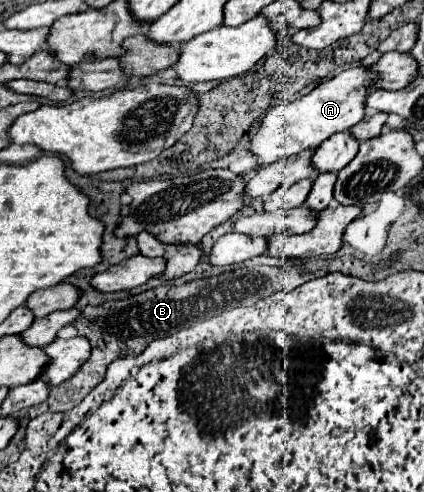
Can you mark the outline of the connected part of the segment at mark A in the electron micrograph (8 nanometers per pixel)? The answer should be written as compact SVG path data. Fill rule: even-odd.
M354 66L318 84L310 94L270 108L248 146L248 150L256 156L258 168L286 160L304 150L316 150L332 134L346 132L358 124L364 116L364 100L370 90L370 78L372 74L364 66Z

